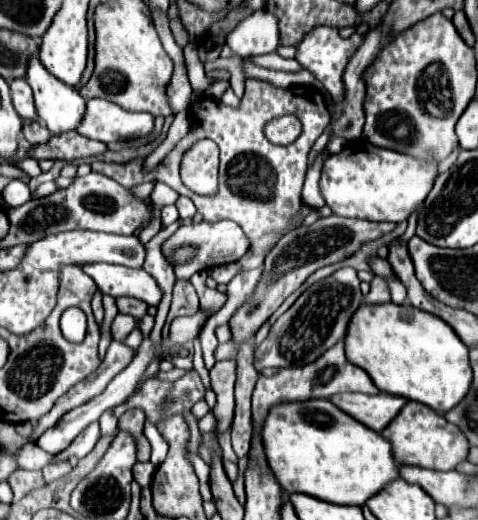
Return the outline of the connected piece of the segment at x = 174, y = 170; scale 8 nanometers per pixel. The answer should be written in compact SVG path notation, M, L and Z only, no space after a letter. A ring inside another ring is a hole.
M246 80L244 98L240 100L238 108L228 108L216 98L198 96L196 102L190 106L190 116L194 120L194 128L166 154L166 158L154 166L150 172L144 170L144 160L136 158L126 164L118 162L102 162L94 160L92 170L116 180L124 188L134 188L142 182L164 182L178 194L192 198L198 212L208 222L218 220L234 220L250 240L248 252L232 262L222 264L208 270L208 276L218 284L228 284L236 274L260 268L270 248L280 240L282 232L292 226L300 226L300 210L302 202L302 184L308 168L308 152L312 150L316 138L324 132L330 122L330 112L326 108L324 96L314 86L290 86L290 88L276 88L262 80ZM266 114L296 114L302 124L302 134L288 146L274 146L264 136ZM202 138L210 138L220 148L220 178L218 178L218 192L212 196L200 196L192 190L182 186L178 166L182 154Z

